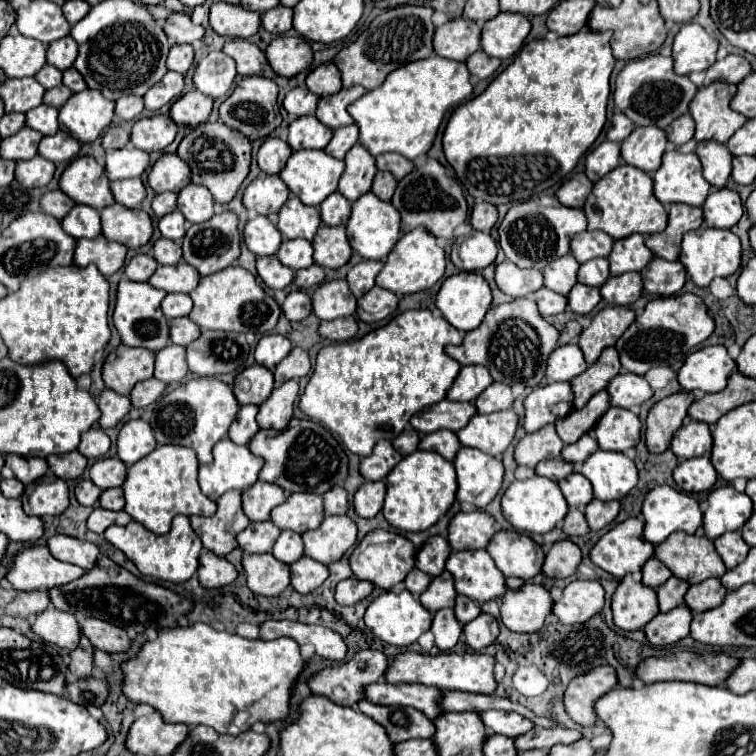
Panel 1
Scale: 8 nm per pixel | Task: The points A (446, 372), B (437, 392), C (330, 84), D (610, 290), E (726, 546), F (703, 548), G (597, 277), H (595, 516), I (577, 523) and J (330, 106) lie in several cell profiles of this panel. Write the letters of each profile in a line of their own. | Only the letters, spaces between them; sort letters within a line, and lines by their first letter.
A B
C
D
E
F
G
H
I
J

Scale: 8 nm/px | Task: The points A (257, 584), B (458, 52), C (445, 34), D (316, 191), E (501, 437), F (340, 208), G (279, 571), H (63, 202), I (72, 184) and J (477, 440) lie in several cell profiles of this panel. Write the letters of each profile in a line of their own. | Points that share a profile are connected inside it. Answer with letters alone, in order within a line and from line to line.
A G
B C
D
E J
F
H
I

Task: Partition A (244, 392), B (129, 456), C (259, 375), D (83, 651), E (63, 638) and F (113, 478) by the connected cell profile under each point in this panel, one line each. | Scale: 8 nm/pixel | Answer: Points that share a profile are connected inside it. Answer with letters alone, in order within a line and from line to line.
A C
B
D
E
F

